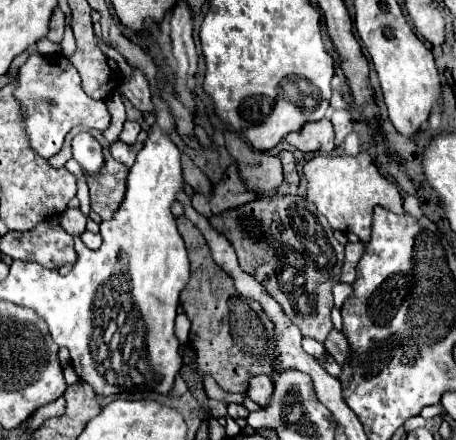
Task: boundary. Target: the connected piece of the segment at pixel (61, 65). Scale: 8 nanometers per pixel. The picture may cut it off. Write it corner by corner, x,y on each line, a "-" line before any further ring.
38,51
32,53
28,61
20,67
16,83
16,99
22,103
26,115
24,127
28,139
38,155
42,155
44,159
50,159
62,149
64,137
72,127
84,125
88,129
104,131
110,125
110,113
106,109
106,103
96,101
82,91
78,71
64,55
42,55

